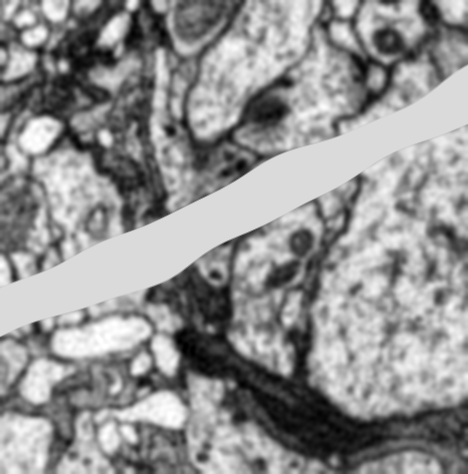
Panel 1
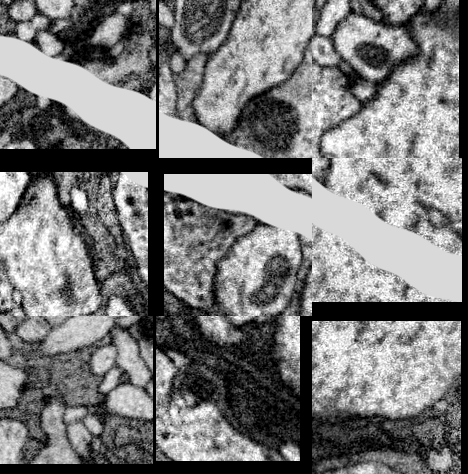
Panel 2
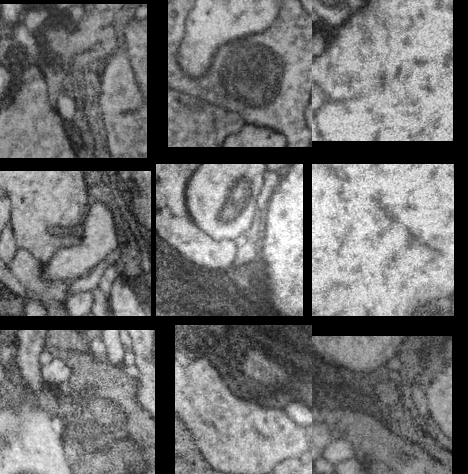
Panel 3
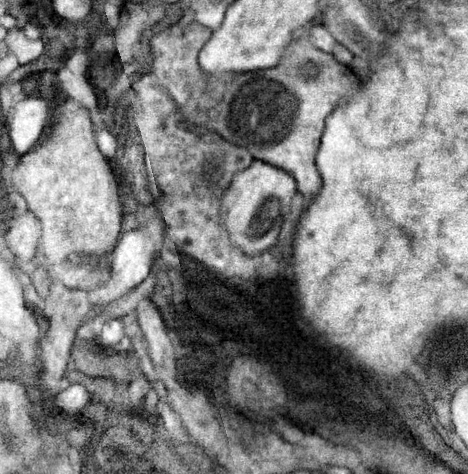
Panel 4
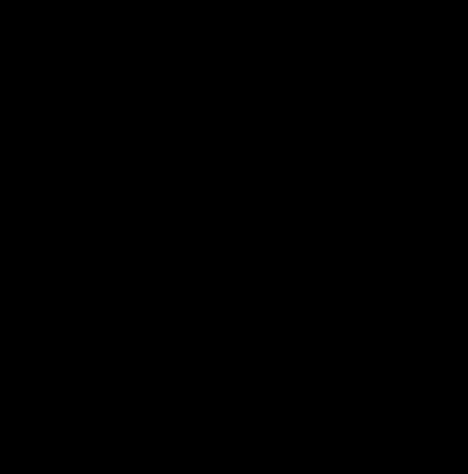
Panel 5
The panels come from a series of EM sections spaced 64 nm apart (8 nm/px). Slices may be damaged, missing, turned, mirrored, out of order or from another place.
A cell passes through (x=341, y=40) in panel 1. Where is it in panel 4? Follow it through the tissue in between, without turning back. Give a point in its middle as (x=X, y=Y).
(x=320, y=37)

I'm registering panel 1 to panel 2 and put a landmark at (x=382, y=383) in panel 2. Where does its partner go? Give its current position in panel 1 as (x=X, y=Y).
(x=418, y=369)

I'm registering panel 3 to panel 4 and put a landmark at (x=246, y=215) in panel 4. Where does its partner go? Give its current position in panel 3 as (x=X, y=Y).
(x=219, y=197)

